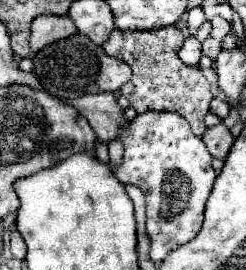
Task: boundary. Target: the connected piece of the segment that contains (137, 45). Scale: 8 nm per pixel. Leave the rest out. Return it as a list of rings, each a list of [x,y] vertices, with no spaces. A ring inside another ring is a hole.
[[[176,25],[158,29],[158,31],[120,31],[116,29],[110,39],[102,45],[102,49],[112,55],[122,59],[132,67],[132,79],[122,87],[122,95],[132,101],[132,107],[138,113],[144,111],[172,111],[182,115],[184,119],[190,121],[190,127],[194,135],[202,137],[206,131],[204,125],[204,115],[208,113],[210,101],[212,101],[212,89],[206,77],[202,75],[200,69],[190,69],[186,67],[178,51],[184,43],[184,35]]]

